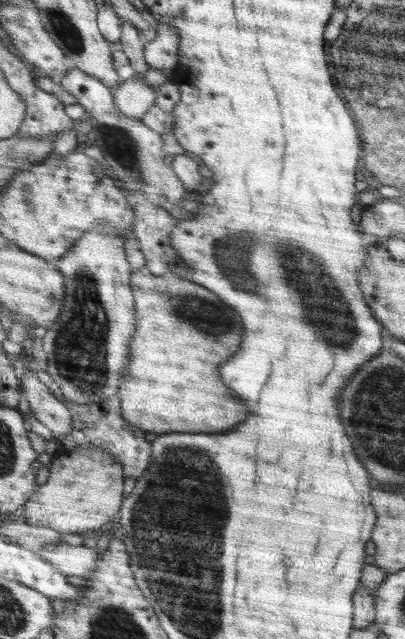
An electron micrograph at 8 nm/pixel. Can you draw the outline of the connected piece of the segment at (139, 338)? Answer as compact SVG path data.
M143 265L132 271L130 285L135 300L135 334L129 346L127 380L119 386L121 416L155 435L169 432L225 432L245 420L247 408L235 400L235 392L219 382L217 366L239 350L241 322L237 314L207 288L171 274L153 276Z

